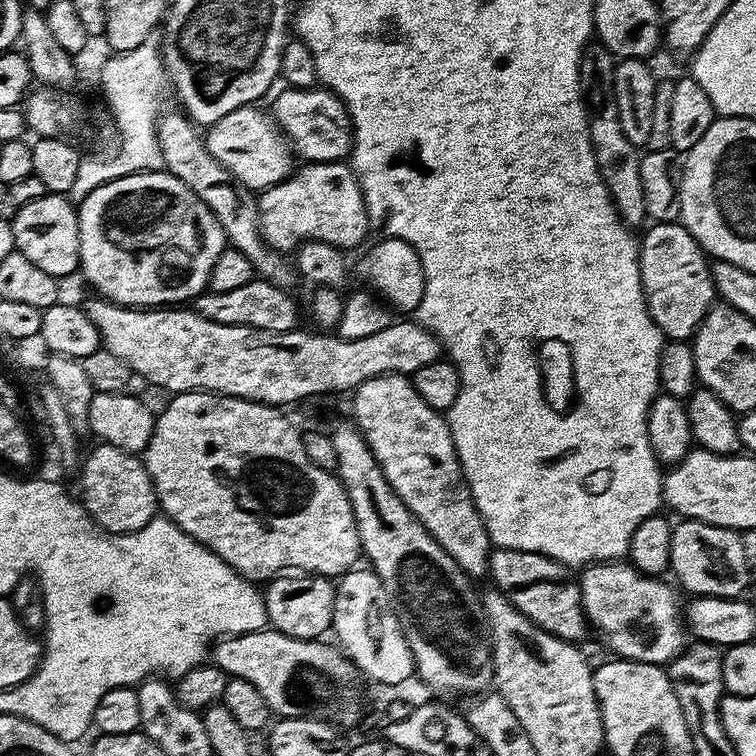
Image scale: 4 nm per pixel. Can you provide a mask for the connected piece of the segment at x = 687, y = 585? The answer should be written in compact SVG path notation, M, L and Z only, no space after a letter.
M681 519L673 527L672 541L670 542L670 572L676 575L675 583L681 589L692 592L693 597L697 596L734 596L743 597L744 587L748 584L748 548L739 531L735 528L723 528L707 524L701 520Z

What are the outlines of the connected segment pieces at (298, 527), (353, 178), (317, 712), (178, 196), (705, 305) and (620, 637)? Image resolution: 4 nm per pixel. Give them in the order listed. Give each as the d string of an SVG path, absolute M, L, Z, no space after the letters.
M178 392L171 397L172 400L164 408L164 413L156 416L156 429L152 431L152 437L148 443L148 447L142 453L145 468L148 469L152 484L156 487L156 498L159 507L162 509L163 515L167 519L174 521L179 528L183 530L190 538L194 538L203 548L209 548L218 558L222 558L222 562L226 562L240 576L244 576L253 582L267 582L281 574L287 573L289 570L295 570L300 574L311 574L313 576L326 576L329 578L339 578L349 571L357 563L356 559L361 559L362 549L360 546L360 535L356 529L356 519L354 518L354 510L350 506L350 498L346 494L344 487L340 485L339 479L333 473L326 470L318 470L318 466L314 466L314 462L310 462L310 458L306 458L306 450L301 433L296 433L296 428L283 416L283 411L277 410L271 404L256 404L253 400L239 400L233 396L217 396L215 392Z
M335 160L334 162L311 162L297 167L295 171L278 181L274 186L263 189L256 201L256 210L260 219L260 232L268 247L277 254L292 254L306 240L317 240L341 250L356 248L370 233L368 211L364 205L364 195L360 189L360 180L355 171L347 163Z
M275 630L247 632L241 636L221 639L214 648L214 663L229 678L242 678L253 684L262 693L262 698L266 698L268 709L277 717L313 716L316 720L326 720L337 726L356 724L360 720L361 677L358 675L358 669L335 643L324 643L323 639L290 638Z
M167 170L132 172L98 186L86 199L79 201L78 230L79 271L100 291L97 293L114 304L145 310L195 301L208 288L210 270L214 270L214 262L218 262L218 254L222 254L226 246L222 226L206 202L202 202L186 182Z
M656 222L651 227L639 241L644 301L648 304L649 314L668 340L691 341L697 326L717 299L709 257L683 223Z
M628 562L589 564L579 573L580 602L584 613L589 625L604 635L604 644L612 651L609 653L622 660L664 666L684 651L686 624L682 619L682 600L680 604L677 589L666 581L647 576Z

